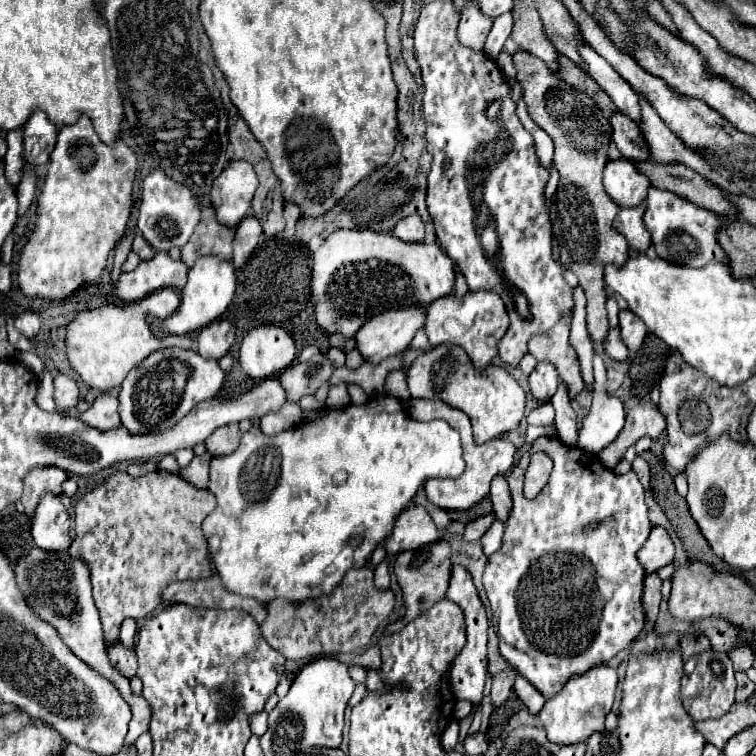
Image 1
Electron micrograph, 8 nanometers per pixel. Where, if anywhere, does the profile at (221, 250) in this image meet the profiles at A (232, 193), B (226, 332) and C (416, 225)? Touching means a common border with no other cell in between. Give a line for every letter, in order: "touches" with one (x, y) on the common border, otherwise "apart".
A: touches (217, 218)
B: apart
C: apart

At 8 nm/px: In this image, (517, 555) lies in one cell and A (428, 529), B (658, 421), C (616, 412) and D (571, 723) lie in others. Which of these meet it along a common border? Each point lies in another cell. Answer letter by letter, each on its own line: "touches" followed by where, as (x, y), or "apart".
A: apart
B: touches (603, 463)
C: touches (586, 451)
D: touches (574, 674)

